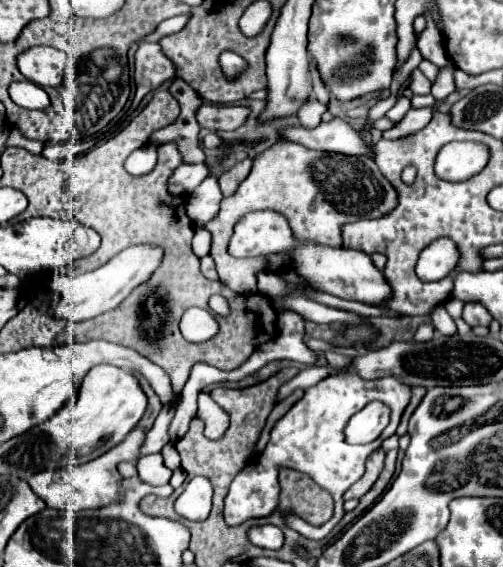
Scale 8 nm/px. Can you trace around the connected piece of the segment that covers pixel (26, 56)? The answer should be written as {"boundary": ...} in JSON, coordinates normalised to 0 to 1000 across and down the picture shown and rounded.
{"boundary":[[[74,81],[44,92],[34,101],[40,127],[76,152],[115,152],[127,138],[131,95],[95,83]]]}

